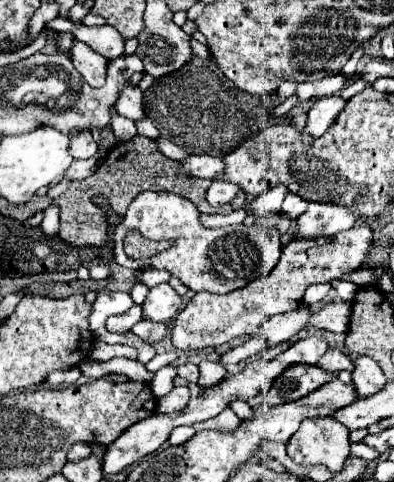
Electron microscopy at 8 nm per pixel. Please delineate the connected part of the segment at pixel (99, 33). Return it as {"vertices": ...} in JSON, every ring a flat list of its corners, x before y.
{"vertices":[[53,19,47,23,51,29,55,31,69,31,73,33,79,41,87,43,93,51,97,51,99,55,107,57,107,59,115,59,119,55,123,55,123,39,121,35,109,27,109,25,101,25,101,27,87,27,81,23,71,23,67,19]]}

